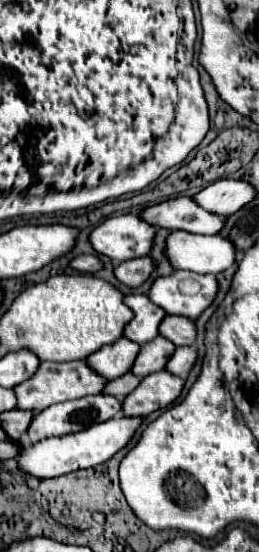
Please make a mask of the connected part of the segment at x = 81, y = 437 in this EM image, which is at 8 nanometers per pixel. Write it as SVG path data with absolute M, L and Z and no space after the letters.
M124 413L112 417L110 421L104 421L100 425L92 425L84 431L78 433L70 433L64 437L50 437L48 441L40 441L40 443L22 443L22 453L18 457L20 469L24 473L42 477L42 479L50 479L50 477L60 477L78 469L88 469L100 463L106 463L110 457L114 457L120 449L124 449L128 445L128 441L134 437L136 429L140 427L142 417L126 417Z

